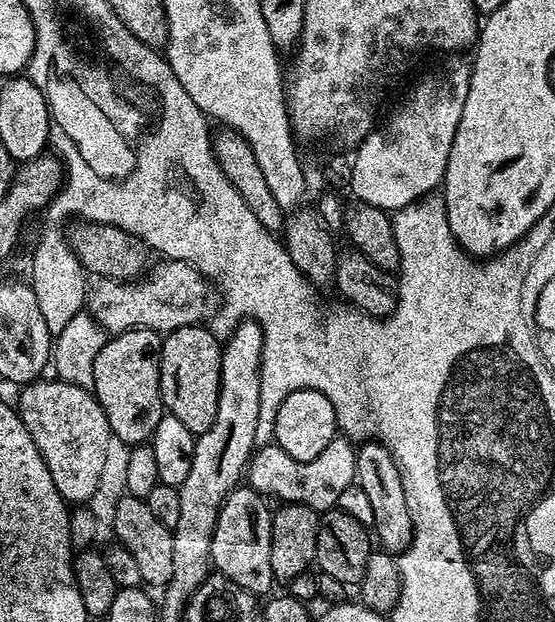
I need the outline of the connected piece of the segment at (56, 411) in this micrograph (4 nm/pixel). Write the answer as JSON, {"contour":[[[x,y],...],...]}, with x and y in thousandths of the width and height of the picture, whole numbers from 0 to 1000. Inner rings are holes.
{"contour":[[[70,611],[38,622],[40,635],[29,645],[50,701],[65,714],[86,759],[101,778],[101,791],[123,810],[155,810],[177,788],[184,760],[191,756],[191,735],[198,730],[202,699],[198,683],[175,640],[160,625],[110,611]]]}

